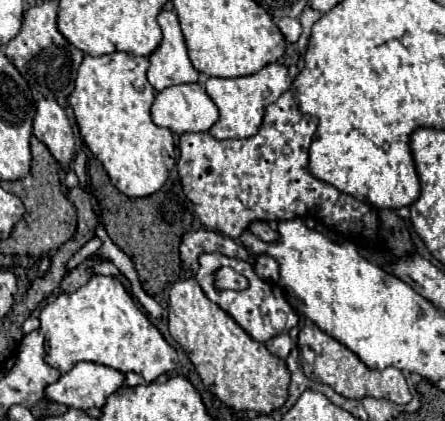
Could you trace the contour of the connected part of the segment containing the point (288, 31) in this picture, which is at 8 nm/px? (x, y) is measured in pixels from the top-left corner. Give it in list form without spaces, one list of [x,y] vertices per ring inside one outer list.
[[[285,18],[285,20],[279,20],[277,26],[279,26],[283,38],[285,38],[289,44],[295,44],[295,42],[297,42],[297,38],[299,38],[299,34],[301,34],[301,24],[299,24],[299,20]]]

